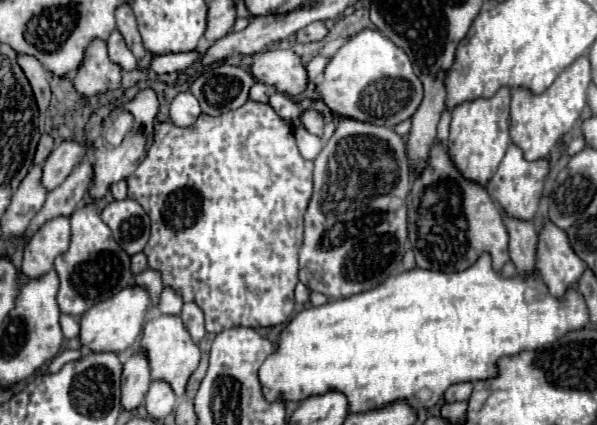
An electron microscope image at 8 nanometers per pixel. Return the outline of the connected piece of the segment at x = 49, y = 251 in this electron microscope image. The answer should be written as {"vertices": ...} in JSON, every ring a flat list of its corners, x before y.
{"vertices":[[60,216,46,222,26,244,22,272,28,278,40,278,52,270,54,258,68,250,70,220]]}

